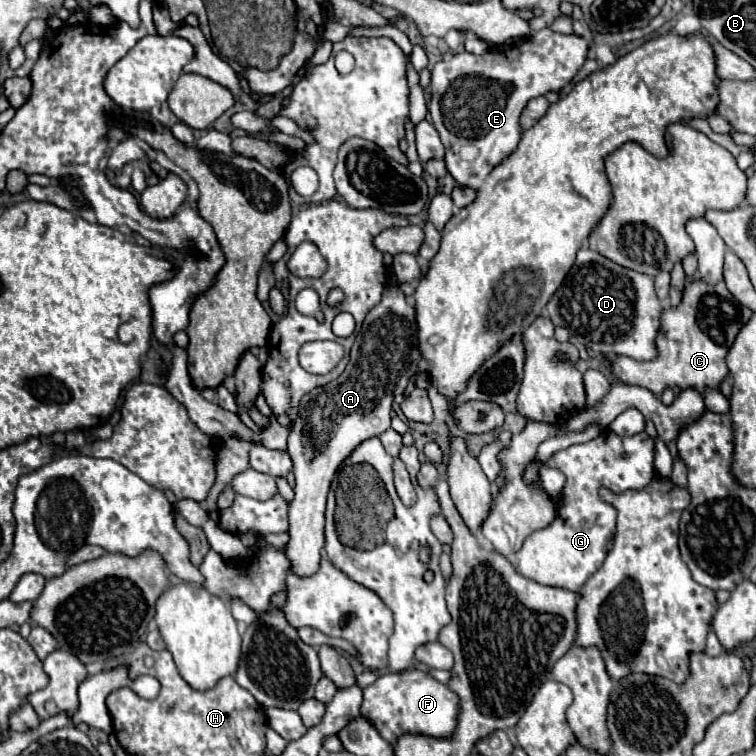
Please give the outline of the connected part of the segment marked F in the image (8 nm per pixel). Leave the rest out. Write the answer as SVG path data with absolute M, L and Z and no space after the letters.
M403 670L385 672L379 680L363 690L361 714L379 730L379 734L395 744L395 740L405 732L423 732L427 736L445 738L453 734L459 714L457 694L449 690L447 684L437 682L427 672Z

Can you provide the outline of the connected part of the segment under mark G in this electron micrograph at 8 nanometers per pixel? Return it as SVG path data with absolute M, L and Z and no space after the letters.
M609 430L589 442L555 452L547 466L561 470L567 478L561 504L555 512L555 520L547 528L527 536L521 550L515 554L515 570L539 584L579 592L591 574L601 568L615 538L617 510L599 498L599 488L609 488L615 494L643 490L655 478L653 456L653 438L647 432L625 438Z

